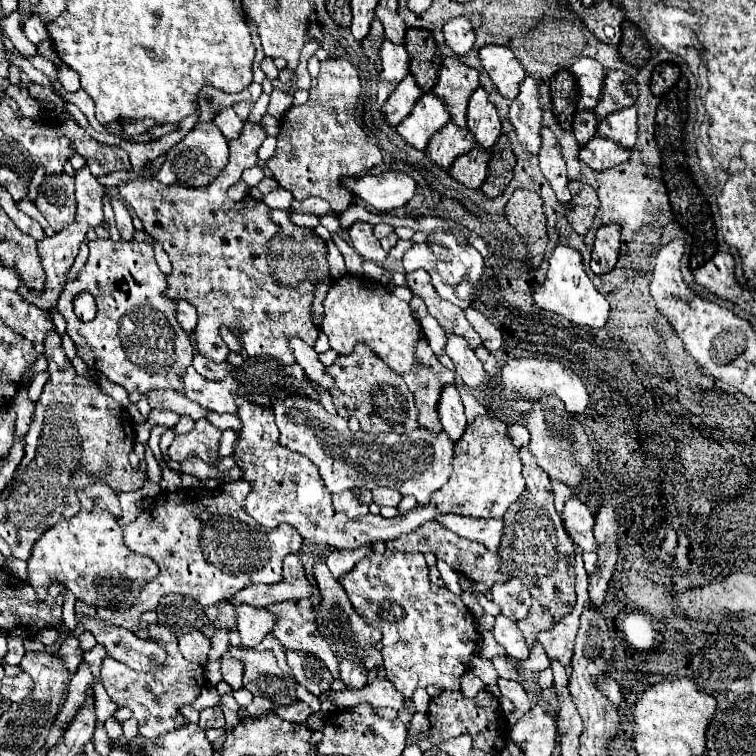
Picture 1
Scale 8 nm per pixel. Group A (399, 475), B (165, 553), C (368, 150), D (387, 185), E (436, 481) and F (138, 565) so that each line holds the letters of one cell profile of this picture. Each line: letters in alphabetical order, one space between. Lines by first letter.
A E
B
C
D
F

